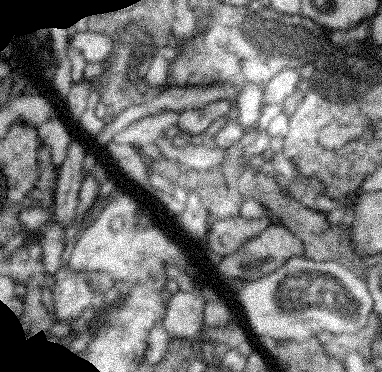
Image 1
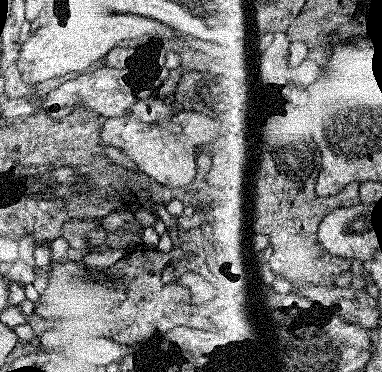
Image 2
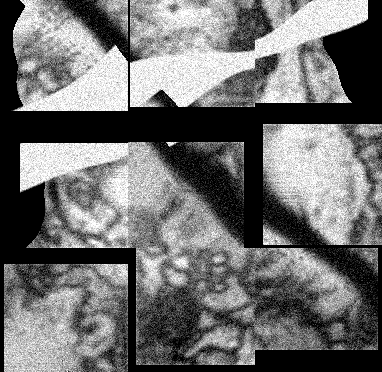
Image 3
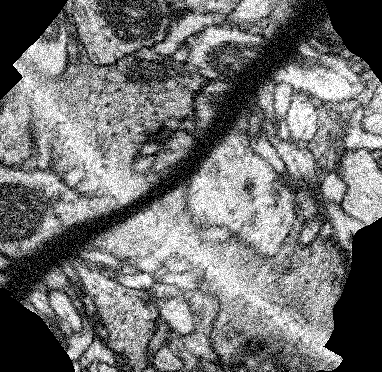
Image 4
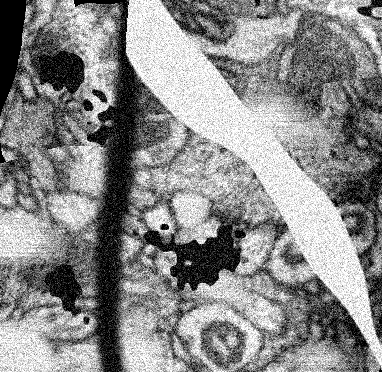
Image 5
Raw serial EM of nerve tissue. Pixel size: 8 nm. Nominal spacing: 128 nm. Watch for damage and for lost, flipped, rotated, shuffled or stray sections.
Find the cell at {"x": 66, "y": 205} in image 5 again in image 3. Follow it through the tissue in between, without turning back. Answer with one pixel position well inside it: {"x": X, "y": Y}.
{"x": 227, "y": 301}

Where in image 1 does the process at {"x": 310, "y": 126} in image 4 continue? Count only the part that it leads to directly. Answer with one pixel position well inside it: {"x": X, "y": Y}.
{"x": 186, "y": 316}

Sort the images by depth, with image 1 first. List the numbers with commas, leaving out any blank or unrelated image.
1, 4, 2, 3, 5

